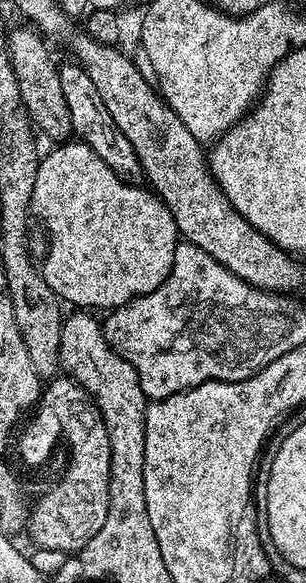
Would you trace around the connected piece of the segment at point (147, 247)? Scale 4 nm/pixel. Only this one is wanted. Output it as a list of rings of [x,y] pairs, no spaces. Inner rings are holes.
[[[82,143],[71,144],[60,144],[58,147],[55,147],[55,150],[48,157],[46,154],[40,160],[37,179],[33,187],[31,208],[37,214],[38,220],[40,217],[47,224],[47,233],[51,236],[51,246],[47,249],[47,258],[41,261],[41,272],[45,283],[49,283],[49,287],[53,287],[53,291],[59,296],[60,301],[66,303],[68,306],[82,307],[87,311],[99,311],[95,309],[110,311],[118,309],[120,305],[128,305],[129,302],[136,301],[139,297],[146,296],[147,293],[157,291],[157,287],[161,287],[161,283],[165,283],[165,279],[171,274],[175,246],[179,244],[181,236],[178,227],[175,226],[173,215],[170,214],[170,211],[154,192],[148,191],[146,188],[144,188],[145,190],[138,189],[140,187],[138,184],[124,181],[123,178],[118,177],[113,171],[113,167],[109,167],[109,163],[105,163],[105,159],[101,159],[87,145]]]

